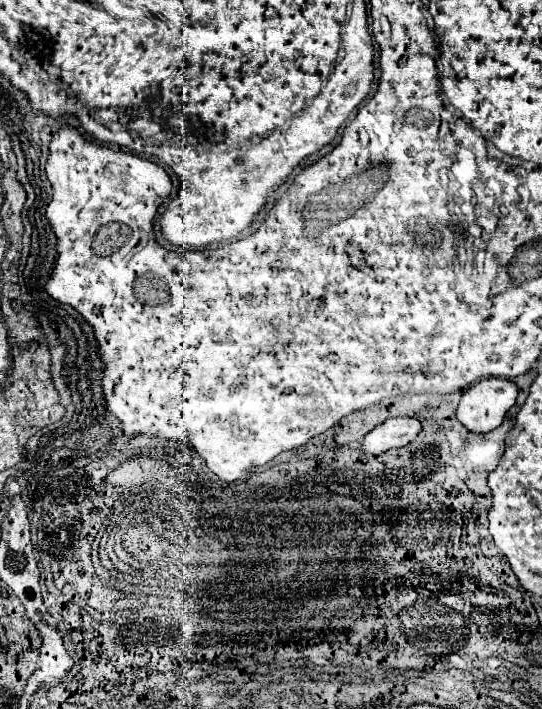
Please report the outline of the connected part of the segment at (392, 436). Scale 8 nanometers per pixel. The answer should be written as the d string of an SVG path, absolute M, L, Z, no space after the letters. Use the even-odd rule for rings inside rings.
M388 418L384 424L370 430L362 444L360 452L368 456L380 456L392 448L402 448L418 436L422 422L418 418Z

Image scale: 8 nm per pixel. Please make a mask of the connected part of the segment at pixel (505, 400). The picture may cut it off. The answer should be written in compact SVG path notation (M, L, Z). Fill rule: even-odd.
M486 378L468 388L456 410L460 424L472 434L486 434L498 428L506 412L514 406L518 388L506 378Z

